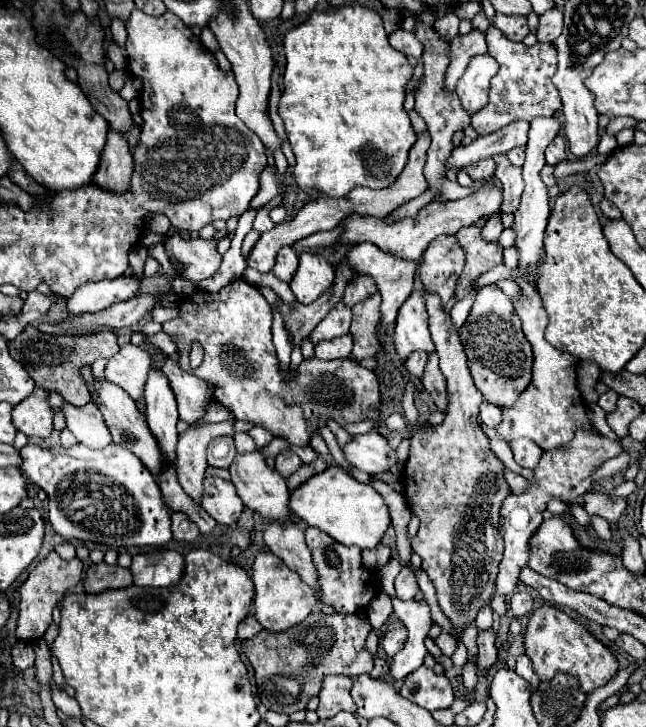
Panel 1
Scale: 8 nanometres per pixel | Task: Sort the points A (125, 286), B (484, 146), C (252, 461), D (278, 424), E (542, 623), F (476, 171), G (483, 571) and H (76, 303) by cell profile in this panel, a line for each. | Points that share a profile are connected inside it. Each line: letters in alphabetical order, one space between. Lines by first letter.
A H
B
C
D
E
F
G

